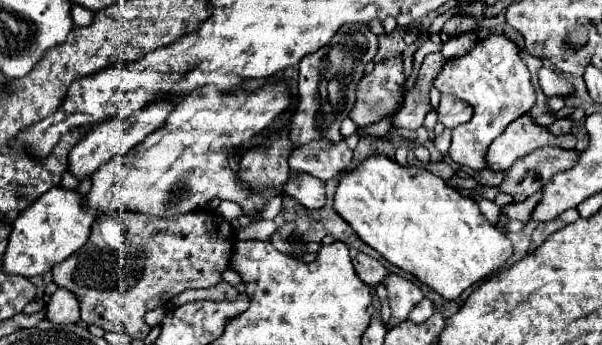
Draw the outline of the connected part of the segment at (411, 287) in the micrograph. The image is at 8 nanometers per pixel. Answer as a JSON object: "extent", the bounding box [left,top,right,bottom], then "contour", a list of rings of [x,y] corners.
{"extent":[383,274,425,320],"contour":[[[397,274],[387,276],[383,280],[383,284],[387,286],[387,292],[389,292],[387,298],[389,298],[389,308],[391,308],[391,318],[407,320],[411,310],[425,298],[423,290],[417,284],[409,282]]]}

